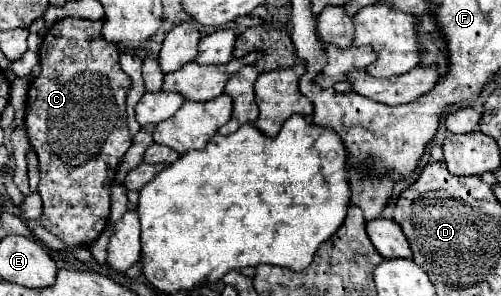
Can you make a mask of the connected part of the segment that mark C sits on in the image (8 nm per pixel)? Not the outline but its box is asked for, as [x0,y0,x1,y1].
[27,18,131,246]

